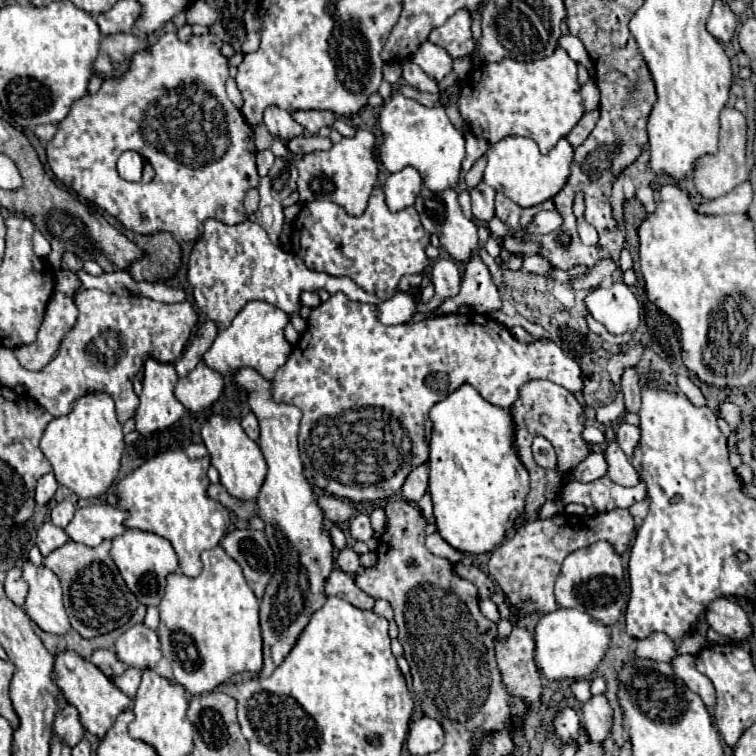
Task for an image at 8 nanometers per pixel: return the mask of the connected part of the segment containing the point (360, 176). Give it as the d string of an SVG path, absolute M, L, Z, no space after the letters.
M357 130L355 138L343 138L331 150L311 152L295 160L299 170L299 196L301 202L329 200L343 206L351 216L359 216L367 208L369 194L373 192L379 176L379 164L375 158L375 136L369 130Z

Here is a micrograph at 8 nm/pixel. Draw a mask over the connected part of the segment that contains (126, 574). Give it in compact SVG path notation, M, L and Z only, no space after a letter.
M133 528L125 530L121 536L117 536L113 540L111 558L115 560L127 588L145 606L159 606L159 602L165 594L165 578L179 568L177 566L177 554L175 554L169 540L165 540L157 534L149 534L149 532L133 530Z

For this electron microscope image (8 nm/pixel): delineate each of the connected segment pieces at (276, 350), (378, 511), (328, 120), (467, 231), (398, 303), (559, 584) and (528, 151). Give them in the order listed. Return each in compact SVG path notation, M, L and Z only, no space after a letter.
M249 302L231 322L229 328L221 330L213 342L213 346L203 354L203 362L217 370L225 378L225 396L229 400L243 398L245 392L235 384L235 374L243 368L253 368L259 372L267 382L273 382L277 370L287 362L291 354L291 344L283 336L283 328L289 322L289 316L279 310L277 306L271 306L267 302Z
M375 508L371 512L371 526L375 530L375 536L381 536L383 528L385 528L385 512L383 512L383 508Z
M297 110L297 112L293 112L293 118L307 130L307 134L311 134L311 136L315 136L321 128L325 128L325 126L333 126L333 122L335 122L335 114L333 112L327 112L327 110L307 110L307 112L303 112L303 110Z
M423 188L421 194L415 200L415 210L421 216L423 228L439 236L441 248L457 262L467 264L473 254L479 250L479 236L477 236L477 224L475 220L469 220L463 216L461 206L457 202L457 192L455 190L445 190L445 192L431 192L429 188Z
M397 292L393 298L385 300L379 306L381 322L383 324L405 324L413 318L413 314L417 314L419 304L421 304L421 298L417 294Z
M595 542L569 554L563 560L561 572L555 582L555 598L561 608L577 608L593 614L603 624L611 626L627 606L629 588L625 584L625 572L621 556L613 550L611 542Z
M507 136L497 144L491 144L487 150L487 168L483 174L483 182L495 188L497 192L511 198L515 204L529 208L537 206L555 194L559 194L571 174L575 148L569 144L567 138L561 138L557 146L545 156L539 152L537 144L531 138L523 136Z

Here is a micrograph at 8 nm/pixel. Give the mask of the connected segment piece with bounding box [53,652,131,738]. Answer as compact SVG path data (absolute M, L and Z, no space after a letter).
M63 652L55 656L53 680L61 688L65 700L79 710L85 730L97 738L103 738L113 728L117 716L131 708L131 698L123 694L95 664L79 658L75 652Z

